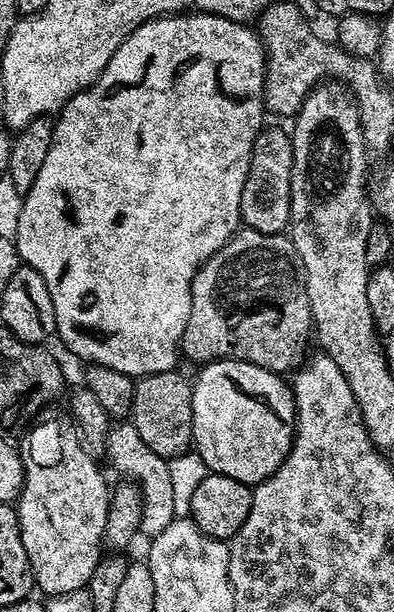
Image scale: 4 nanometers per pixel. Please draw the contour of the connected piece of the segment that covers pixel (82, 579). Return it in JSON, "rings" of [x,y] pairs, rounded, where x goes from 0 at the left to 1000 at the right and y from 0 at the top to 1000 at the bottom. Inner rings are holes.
{"rings":[[[94,688],[79,698],[84,703],[63,712],[61,729],[48,730],[51,747],[61,752],[61,796],[51,799],[46,845],[56,889],[66,895],[66,908],[81,930],[84,953],[112,974],[129,974],[216,962],[239,928],[254,920],[279,794],[264,789],[264,775],[244,763],[246,750],[236,743],[221,742],[193,752],[178,742],[178,719],[185,716],[178,706],[188,701],[180,688],[99,690]],[[173,752],[173,768],[147,771],[147,761],[132,761],[142,755],[152,758]]]}

